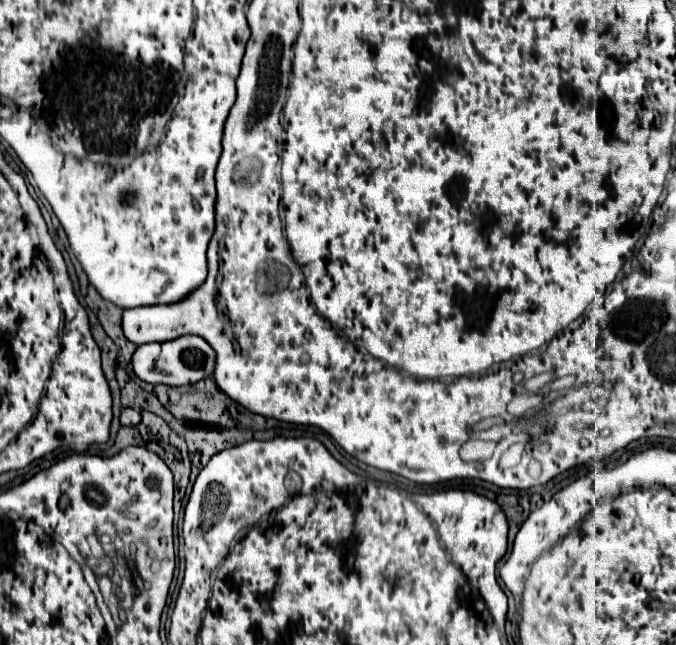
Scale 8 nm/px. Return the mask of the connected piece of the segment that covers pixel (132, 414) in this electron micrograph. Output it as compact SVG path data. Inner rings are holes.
M124 408L120 415L120 423L122 426L136 426L141 421L141 415L139 411L133 408Z

